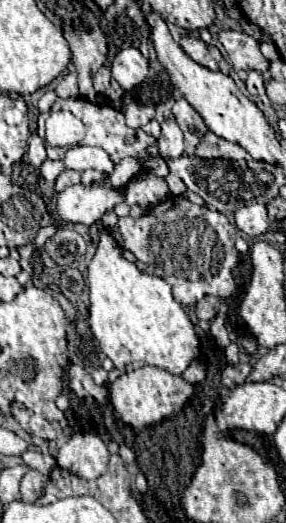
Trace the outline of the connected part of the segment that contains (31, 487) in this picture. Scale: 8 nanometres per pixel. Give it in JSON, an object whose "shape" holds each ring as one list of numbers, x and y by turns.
{"shape":[[29,469,21,481,21,497,27,503,33,503,37,497,41,497,43,493,43,485,45,485,47,477,35,469]]}

